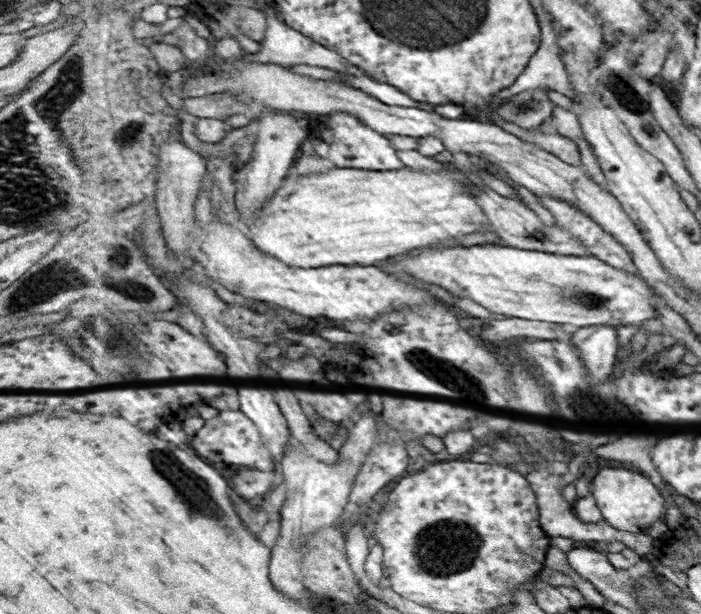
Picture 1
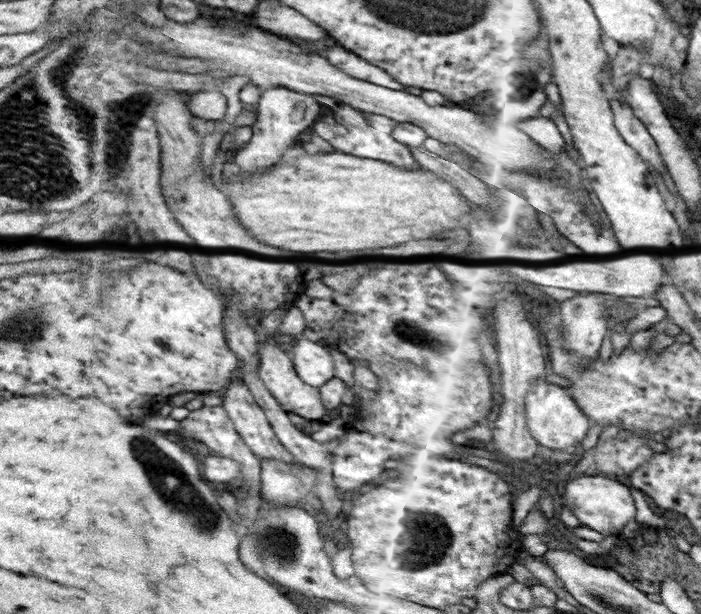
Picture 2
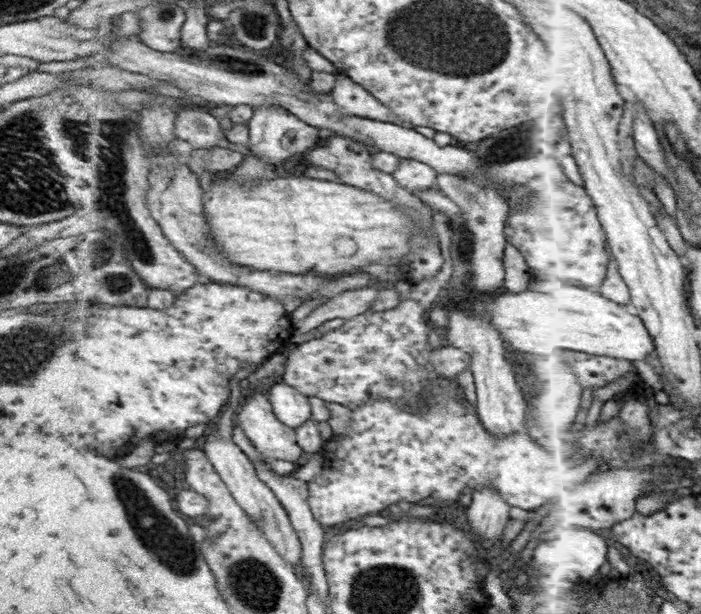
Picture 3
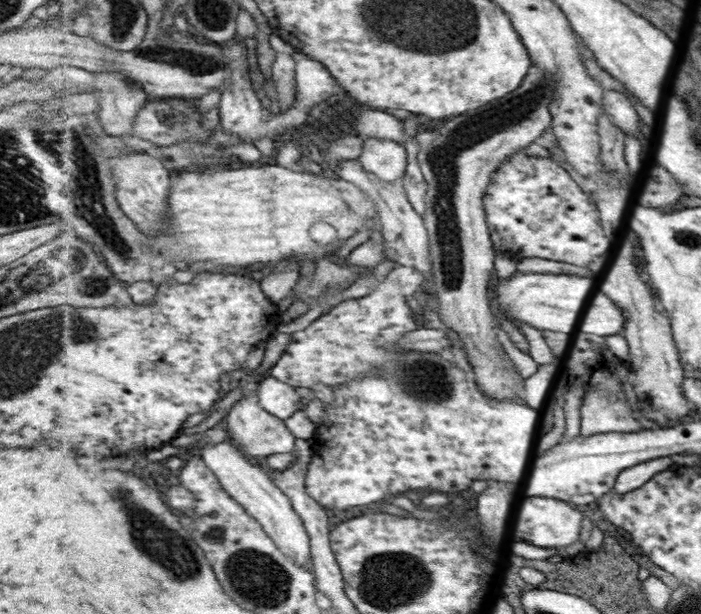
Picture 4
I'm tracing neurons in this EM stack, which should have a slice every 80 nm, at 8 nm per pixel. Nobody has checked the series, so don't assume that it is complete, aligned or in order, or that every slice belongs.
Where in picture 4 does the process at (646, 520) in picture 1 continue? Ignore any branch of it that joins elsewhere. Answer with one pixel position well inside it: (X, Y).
(546, 522)

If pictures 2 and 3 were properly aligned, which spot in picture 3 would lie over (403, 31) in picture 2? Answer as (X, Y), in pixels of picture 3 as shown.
(420, 73)

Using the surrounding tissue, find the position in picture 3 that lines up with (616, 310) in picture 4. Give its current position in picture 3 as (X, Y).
(651, 338)

